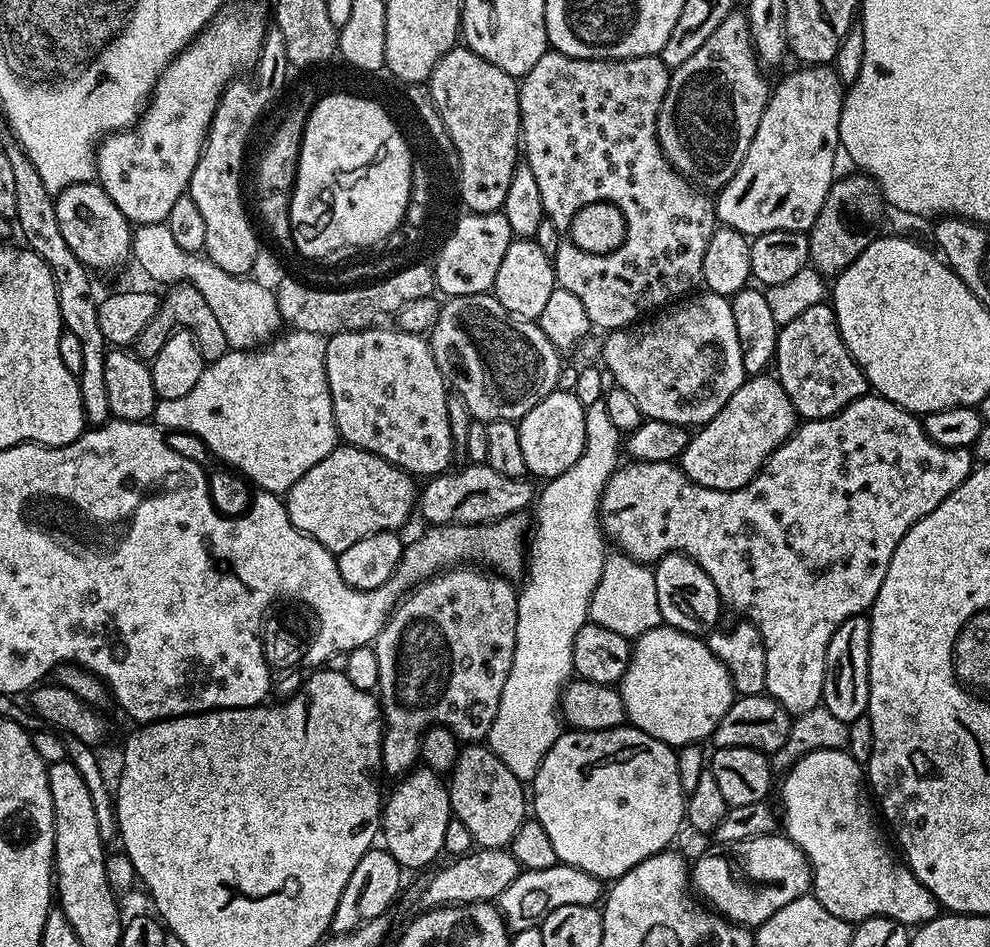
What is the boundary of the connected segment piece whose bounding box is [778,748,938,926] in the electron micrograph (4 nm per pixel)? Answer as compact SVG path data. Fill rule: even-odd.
M843 748L838 749L818 749L813 752L806 753L804 757L798 757L793 761L790 769L783 773L784 781L779 781L778 792L780 788L780 804L784 807L784 816L782 812L782 832L789 840L795 842L798 847L806 854L806 858L812 867L812 886L811 895L815 896L816 901L826 910L830 910L830 914L834 914L834 918L842 918L849 922L859 922L870 918L871 916L885 916L886 918L894 918L899 924L907 924L909 926L919 926L927 920L933 920L938 914L938 905L934 894L930 894L930 890L926 890L926 886L922 886L922 882L918 882L918 878L914 878L914 874L909 870L907 864L896 860L892 857L892 852L888 849L886 841L880 837L880 828L876 825L876 820L872 817L872 808L868 805L870 801L869 793L866 791L866 772L855 758Z

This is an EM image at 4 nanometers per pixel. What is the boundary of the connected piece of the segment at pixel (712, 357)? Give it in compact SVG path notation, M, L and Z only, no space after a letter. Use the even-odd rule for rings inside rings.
M700 290L631 328L617 328L605 336L608 337L604 340L603 367L618 387L638 402L638 410L642 410L649 420L681 426L706 425L718 410L722 410L722 406L726 406L726 402L730 402L730 394L734 394L746 379L742 346L738 346L738 330L734 327L734 310L727 296Z

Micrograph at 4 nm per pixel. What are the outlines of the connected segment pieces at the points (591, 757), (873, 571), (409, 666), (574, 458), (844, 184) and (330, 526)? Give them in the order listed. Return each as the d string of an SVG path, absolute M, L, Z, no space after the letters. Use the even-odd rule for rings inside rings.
M631 726L607 728L597 732L581 732L579 730L565 731L546 754L540 764L540 769L535 778L530 782L530 808L534 811L534 818L546 830L550 843L554 845L554 854L557 861L569 864L578 870L586 870L586 874L594 874L602 882L615 882L625 876L634 866L638 866L646 858L665 851L677 839L680 825L685 823L686 794L682 790L682 782L678 782L678 762L676 761L677 749L672 745L662 742L658 738L650 738L642 730Z
M869 394L863 396L862 399L856 400L853 404L847 404L838 414L834 414L825 420L810 420L801 423L796 431L788 437L787 442L779 448L774 450L774 454L766 461L759 476L751 480L746 486L742 486L733 492L723 492L722 490L714 490L713 488L703 488L698 486L691 478L684 473L684 469L677 466L672 462L646 462L645 460L638 460L635 462L628 462L623 466L617 467L616 471L606 482L604 493L600 499L600 526L604 530L604 535L609 541L612 540L616 543L615 547L625 555L639 561L641 564L651 565L653 562L661 560L663 556L669 556L672 552L681 552L684 556L689 556L692 561L698 566L702 566L702 570L706 570L706 574L710 574L710 582L714 582L714 590L718 590L720 595L720 603L725 609L733 608L734 611L740 612L739 614L743 619L751 620L754 627L759 630L764 639L764 649L766 650L766 692L772 699L777 700L779 704L789 712L793 717L798 717L806 711L810 711L816 705L821 703L824 695L824 667L826 666L826 650L830 638L834 634L834 630L838 630L838 626L842 626L842 622L846 622L852 616L858 616L867 613L871 609L872 604L876 600L878 590L882 586L882 578L886 578L886 570L890 566L890 558L894 554L893 548L868 548L868 544L892 544L892 540L902 542L903 536L900 535L900 516L904 516L904 524L915 524L916 521L921 520L926 514L930 514L930 510L934 510L946 499L951 492L958 486L962 486L964 479L971 474L974 467L974 456L969 449L966 448L943 448L934 443L931 438L924 433L924 425L913 413L907 412L905 408L899 408L894 402L884 399L883 396Z
M457 566L447 570L441 570L428 580L423 580L415 588L411 589L397 604L392 612L392 617L384 624L383 630L374 641L376 657L378 658L378 699L380 711L384 718L384 741L382 742L382 768L393 778L405 775L404 756L419 757L420 737L427 728L448 728L456 735L460 742L480 742L485 739L494 722L494 714L498 714L498 698L502 698L502 686L506 686L506 674L510 674L510 662L514 662L514 638L518 634L518 610L516 598L518 595L515 587L511 588L509 581L503 576L489 574L476 566Z
M557 390L542 398L542 402L534 406L534 410L530 410L518 421L522 455L526 457L526 466L533 477L560 476L566 470L570 470L574 462L578 462L586 442L585 407L582 402L578 402L575 391Z
M855 174L833 179L832 188L826 194L826 202L822 202L822 210L818 210L818 218L808 232L810 254L808 255L811 267L815 268L825 278L839 276L870 242L881 235L880 220L868 208L885 207L884 195L880 187L870 176Z
M338 446L330 454L326 454L326 458L322 458L322 462L318 462L318 466L314 466L310 470L306 470L306 474L302 474L302 478L298 478L298 482L294 482L294 486L286 493L286 503L288 505L288 513L290 514L290 522L300 532L304 532L308 536L314 537L318 542L322 542L322 546L326 546L326 550L330 550L333 554L339 554L350 550L350 546L354 546L354 542L362 542L362 538L366 538L370 534L378 534L379 532L396 532L408 520L408 515L413 515L414 509L418 504L418 484L409 473L396 468L390 462L386 462L382 458L378 458L378 454L370 454L361 448L351 446Z

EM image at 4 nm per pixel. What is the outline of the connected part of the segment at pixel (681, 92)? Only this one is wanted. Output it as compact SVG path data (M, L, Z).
M740 10L731 12L722 26L718 26L718 30L706 38L705 44L682 62L682 66L671 69L666 98L662 98L662 106L656 115L656 137L664 157L685 180L704 190L719 190L734 178L738 166L742 166L746 158L746 150L750 150L762 110L768 105L770 84L764 81L763 74L752 45L747 15Z

